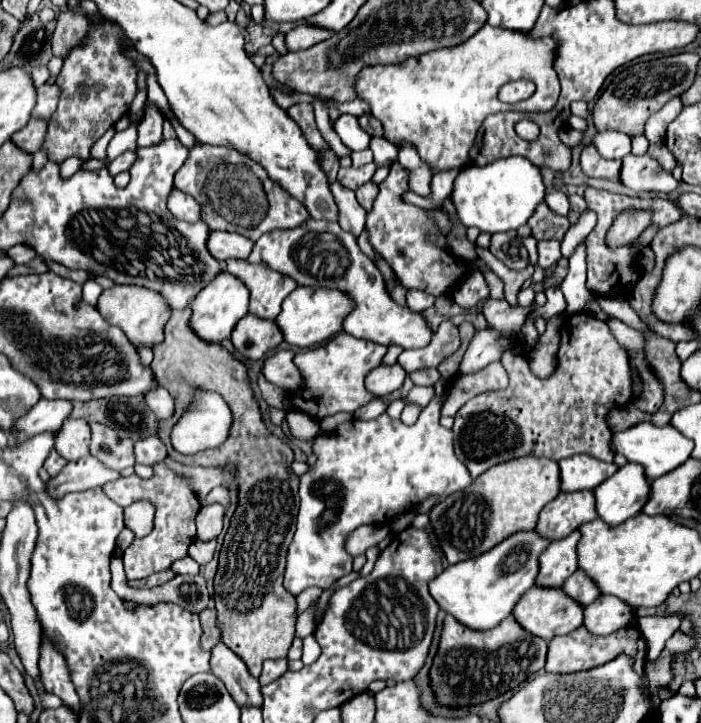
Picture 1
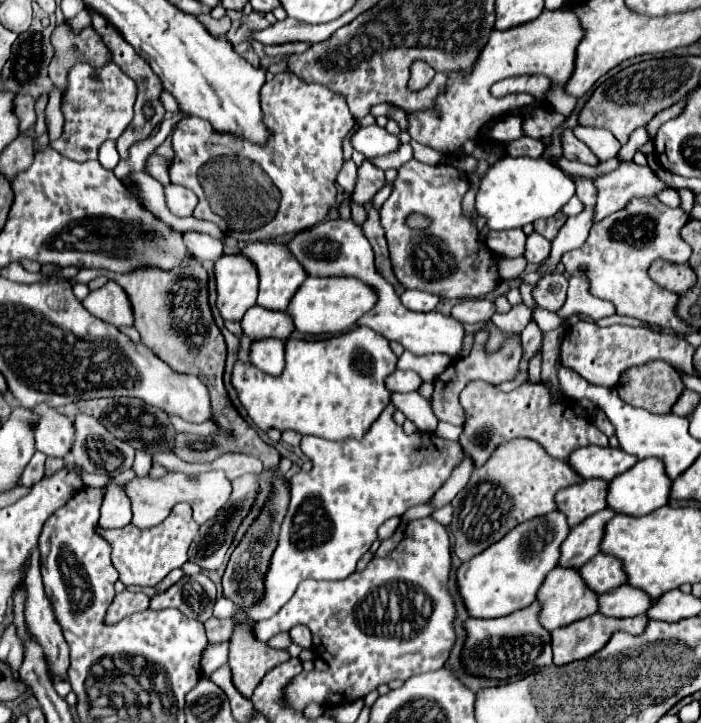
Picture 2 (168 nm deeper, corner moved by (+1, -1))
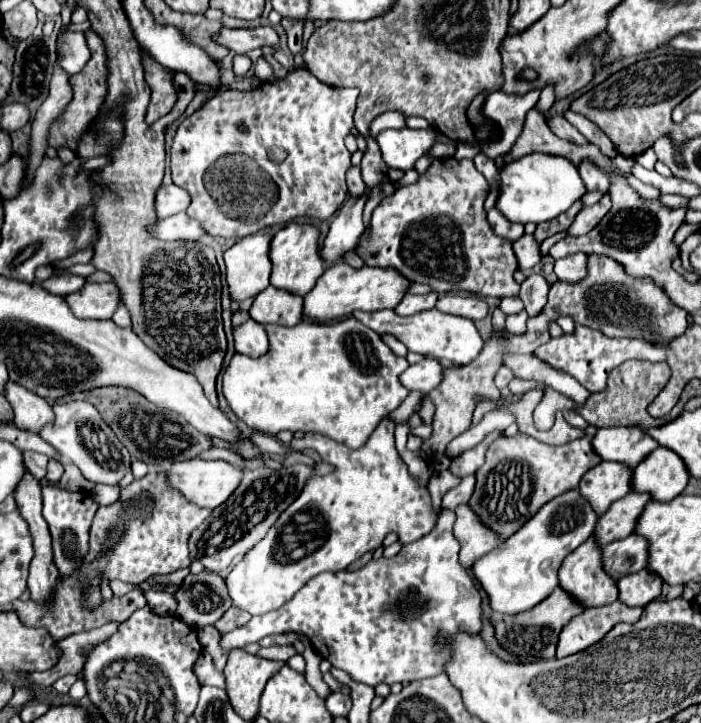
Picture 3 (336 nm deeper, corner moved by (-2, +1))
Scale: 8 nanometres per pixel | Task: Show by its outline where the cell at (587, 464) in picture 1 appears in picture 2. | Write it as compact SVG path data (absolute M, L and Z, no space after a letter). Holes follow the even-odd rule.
M586 446L578 448L568 456L568 464L572 470L584 478L602 478L610 482L614 476L626 472L638 458L632 454L626 454L618 448L600 448L600 446Z

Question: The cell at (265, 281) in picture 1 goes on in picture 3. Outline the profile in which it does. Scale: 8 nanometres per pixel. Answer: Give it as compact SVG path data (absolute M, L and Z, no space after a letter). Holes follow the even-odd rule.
M289 222L285 228L281 228L273 242L271 242L271 262L273 262L273 272L271 272L271 284L287 290L297 296L305 296L319 276L325 272L323 270L323 260L319 256L319 228L313 224L299 224L299 222Z

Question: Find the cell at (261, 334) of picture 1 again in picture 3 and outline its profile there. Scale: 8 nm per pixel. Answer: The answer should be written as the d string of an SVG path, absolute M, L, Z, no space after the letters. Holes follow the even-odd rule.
M267 286L261 294L257 294L249 314L259 324L295 326L303 318L303 298L277 290L275 286Z

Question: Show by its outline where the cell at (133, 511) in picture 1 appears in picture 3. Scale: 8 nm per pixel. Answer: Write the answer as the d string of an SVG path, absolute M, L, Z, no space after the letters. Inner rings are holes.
M193 458L193 460L185 460L185 462L177 462L169 468L169 480L171 486L177 488L189 502L201 506L201 508L217 508L221 502L225 502L235 486L241 482L243 478L243 470L231 466L225 460L203 460L203 458Z

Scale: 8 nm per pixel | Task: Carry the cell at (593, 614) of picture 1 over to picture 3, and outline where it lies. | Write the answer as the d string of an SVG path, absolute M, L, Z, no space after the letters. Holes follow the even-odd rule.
M643 568L637 574L627 574L617 582L619 600L627 606L647 606L661 596L661 578Z

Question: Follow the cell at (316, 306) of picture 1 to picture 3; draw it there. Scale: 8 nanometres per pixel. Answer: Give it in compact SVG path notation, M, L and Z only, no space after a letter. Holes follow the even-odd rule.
M345 262L331 264L323 276L317 280L315 288L305 296L305 316L315 322L331 322L347 318L355 310L377 312L383 308L395 308L397 302L407 294L411 282L397 270L391 268L371 268L363 266L359 270L351 268Z

